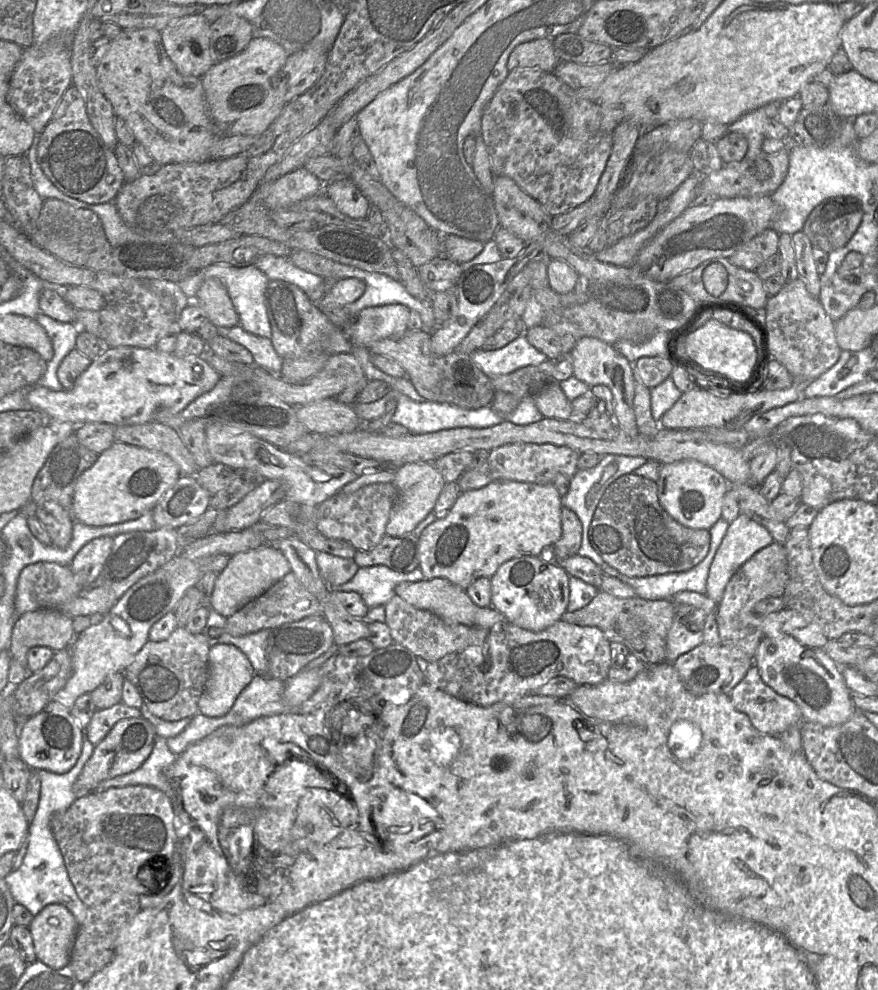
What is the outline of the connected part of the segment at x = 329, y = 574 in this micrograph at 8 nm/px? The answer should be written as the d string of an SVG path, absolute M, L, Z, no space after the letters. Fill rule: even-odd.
M316 552L316 563L321 577L333 590L350 581L359 569L353 558L341 558L326 552Z

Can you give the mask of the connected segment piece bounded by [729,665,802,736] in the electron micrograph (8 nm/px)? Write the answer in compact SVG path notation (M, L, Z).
M755 665L749 668L744 678L731 690L729 697L734 708L745 714L751 724L762 733L779 736L787 728L799 725L802 721L802 714L797 704L766 685Z

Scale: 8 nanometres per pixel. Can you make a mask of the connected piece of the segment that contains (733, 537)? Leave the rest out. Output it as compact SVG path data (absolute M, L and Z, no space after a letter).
M740 513L735 520L729 523L727 531L714 555L708 571L705 594L718 604L723 596L726 584L739 567L757 551L773 541L774 539L770 532L764 526L747 515Z

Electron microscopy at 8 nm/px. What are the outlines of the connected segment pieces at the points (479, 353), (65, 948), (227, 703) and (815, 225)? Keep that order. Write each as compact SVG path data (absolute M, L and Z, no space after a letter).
M525 337L518 338L497 350L478 349L470 355L476 365L490 378L510 374L526 366L542 364L549 358Z
M46 905L29 925L36 958L55 970L69 965L78 928L74 915L64 905Z
M230 644L211 646L208 662L209 678L198 701L198 710L208 717L222 717L230 711L240 692L251 682L255 671L246 655Z
M850 196L831 197L811 211L802 231L813 247L830 253L848 243L862 218L860 200Z

